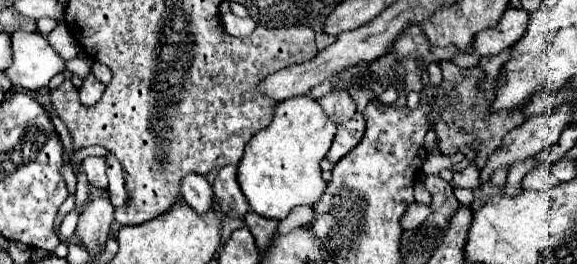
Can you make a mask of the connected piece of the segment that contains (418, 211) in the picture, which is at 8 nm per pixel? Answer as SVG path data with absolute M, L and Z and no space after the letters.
M413 203L413 205L409 205L407 213L403 215L401 225L403 225L403 229L413 229L413 227L421 225L429 215L431 215L431 207L429 205L425 205L425 203Z

